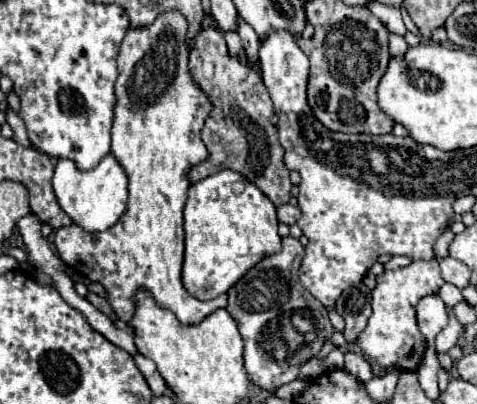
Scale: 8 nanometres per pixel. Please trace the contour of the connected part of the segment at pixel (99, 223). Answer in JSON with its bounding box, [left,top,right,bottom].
[51,155,127,233]

